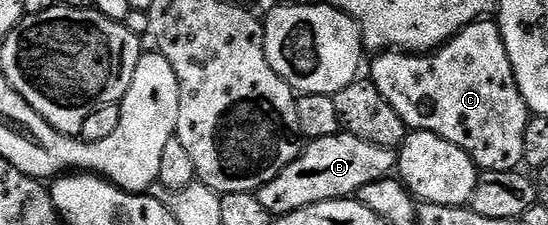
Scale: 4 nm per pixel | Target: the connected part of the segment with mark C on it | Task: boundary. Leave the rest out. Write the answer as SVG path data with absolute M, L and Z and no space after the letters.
M475 20L440 49L427 53L381 51L374 57L368 76L410 130L434 133L455 143L471 155L478 170L512 173L522 168L523 131L531 114L515 83L496 20Z

